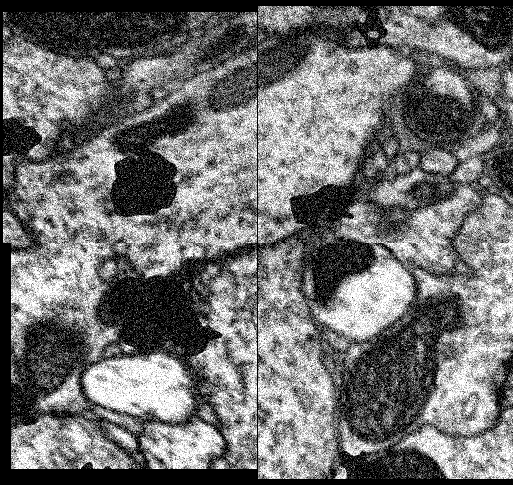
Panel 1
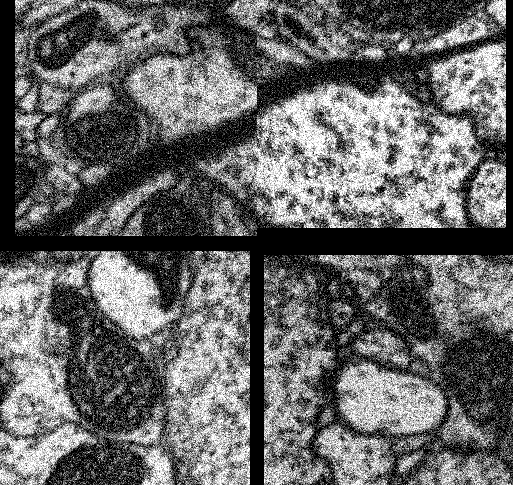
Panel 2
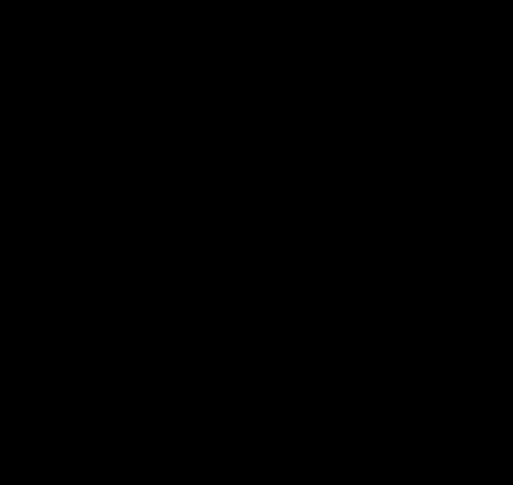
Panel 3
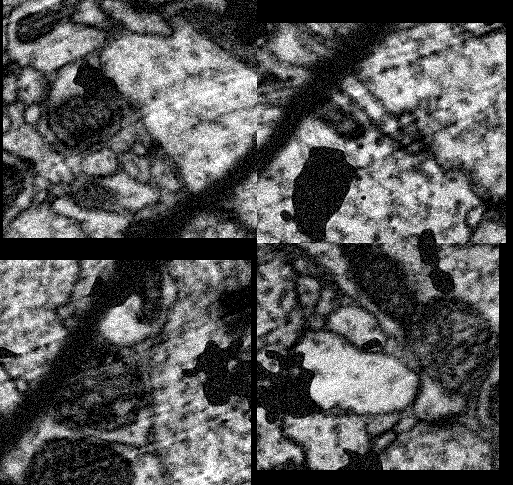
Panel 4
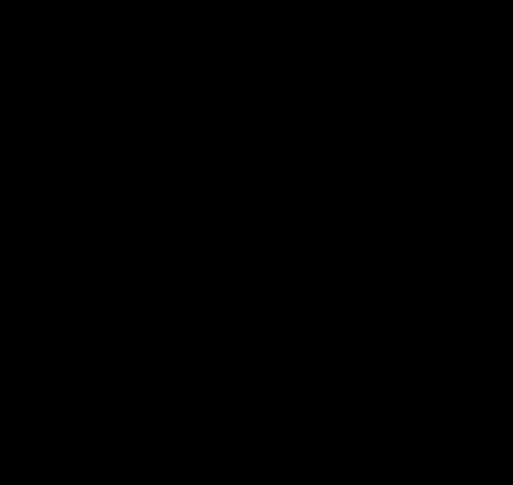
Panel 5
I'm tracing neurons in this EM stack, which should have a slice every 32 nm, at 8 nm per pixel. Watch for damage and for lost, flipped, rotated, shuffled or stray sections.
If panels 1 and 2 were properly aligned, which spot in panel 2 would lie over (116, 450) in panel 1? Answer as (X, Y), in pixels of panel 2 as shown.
(415, 479)

